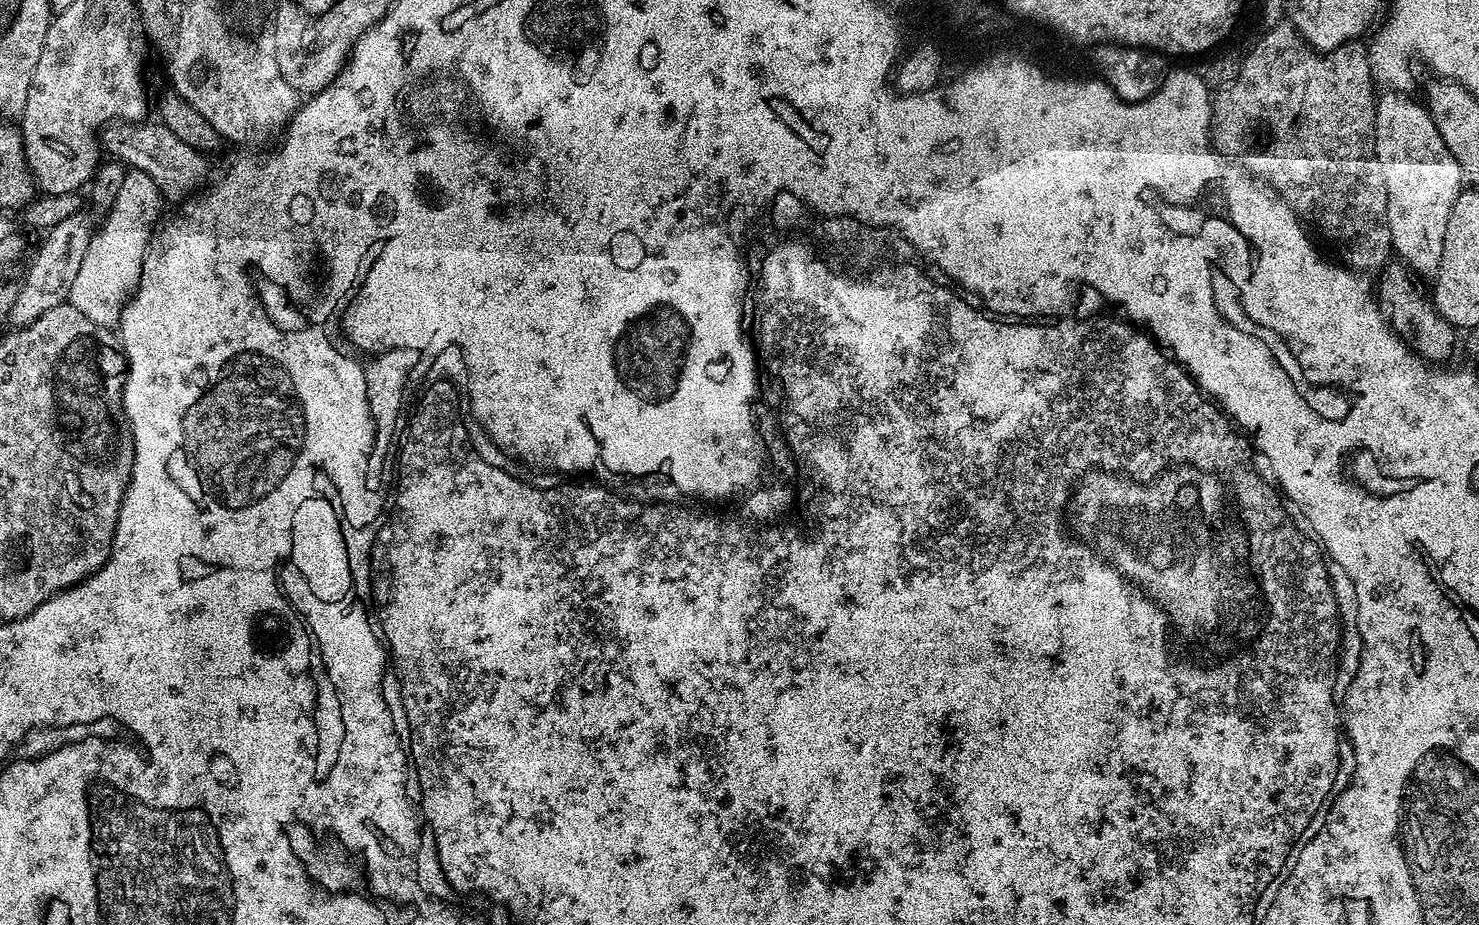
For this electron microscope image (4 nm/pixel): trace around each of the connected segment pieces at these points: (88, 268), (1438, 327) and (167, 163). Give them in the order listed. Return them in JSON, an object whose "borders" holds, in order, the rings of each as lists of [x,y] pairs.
{"borders":[[[[109,210],[108,215],[103,217],[104,224],[95,229],[92,233],[92,240],[89,242],[89,249],[86,250],[85,257],[82,258],[81,269],[78,270],[77,278],[73,282],[70,302],[78,310],[82,310],[86,314],[86,318],[90,318],[90,322],[94,322],[103,328],[115,329],[120,323],[120,312],[124,309],[124,305],[128,303],[130,297],[133,295],[134,289],[140,283],[140,275],[144,272],[144,257],[149,251],[150,246],[144,243],[144,220],[140,220],[140,224],[136,224],[136,220],[124,220],[124,224],[116,224],[116,212]]],[[[1390,262],[1386,264],[1382,270],[1380,280],[1380,288],[1378,284],[1378,300],[1385,309],[1390,310],[1390,323],[1395,328],[1396,333],[1405,341],[1410,342],[1411,347],[1423,356],[1429,362],[1444,362],[1448,355],[1456,348],[1457,329],[1453,328],[1452,323],[1446,318],[1442,318],[1442,314],[1436,309],[1435,303],[1419,288],[1417,277],[1411,268],[1403,262]]],[[[115,121],[107,125],[100,134],[105,153],[118,160],[126,160],[136,155],[135,167],[146,171],[165,199],[176,200],[184,195],[187,197],[190,194],[188,192],[194,189],[206,174],[205,158],[168,127],[148,123]]]]}

